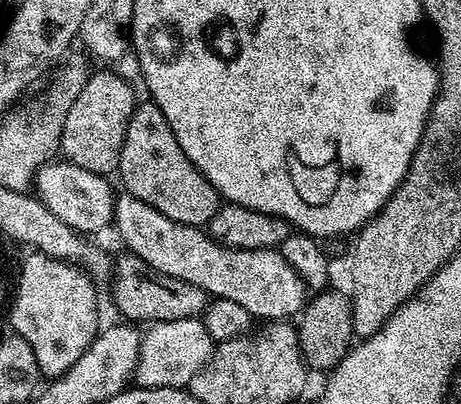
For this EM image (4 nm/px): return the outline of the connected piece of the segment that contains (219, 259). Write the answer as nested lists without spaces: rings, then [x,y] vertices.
[[[127,193],[116,200],[114,212],[114,231],[120,234],[127,250],[133,255],[142,257],[146,265],[150,265],[158,273],[166,273],[170,277],[178,277],[178,281],[190,281],[190,285],[198,285],[209,295],[217,299],[229,299],[242,305],[246,313],[250,313],[256,321],[288,321],[299,316],[306,302],[306,288],[302,277],[291,268],[285,257],[276,249],[234,249],[214,241],[207,230],[190,225],[182,225],[170,221],[170,217],[162,217],[158,209],[150,209],[146,201],[138,201],[138,197]]]

